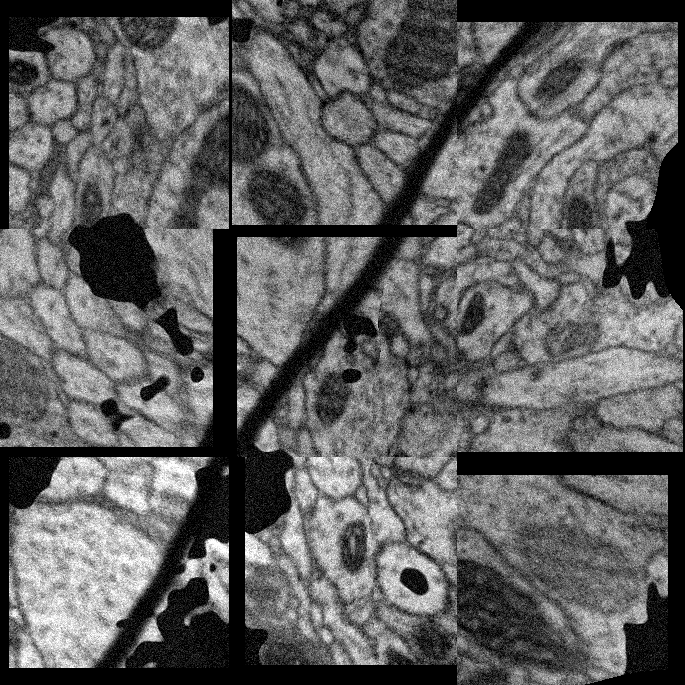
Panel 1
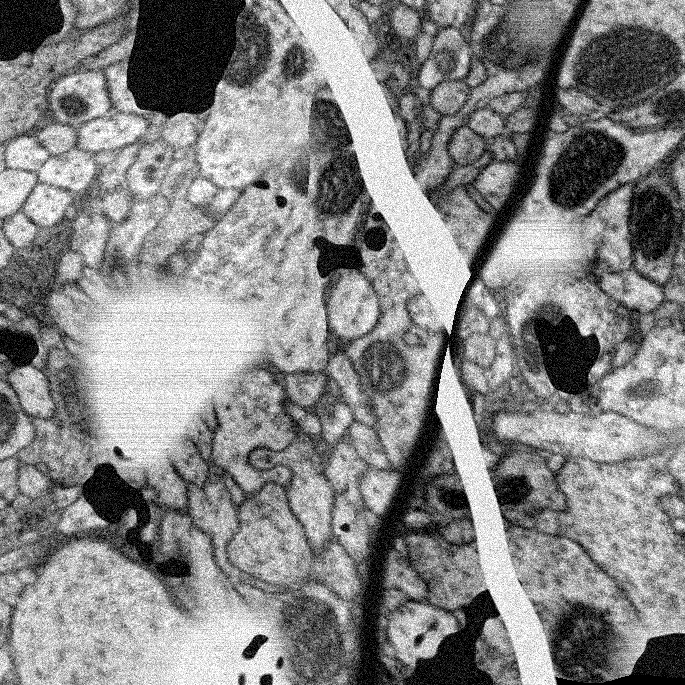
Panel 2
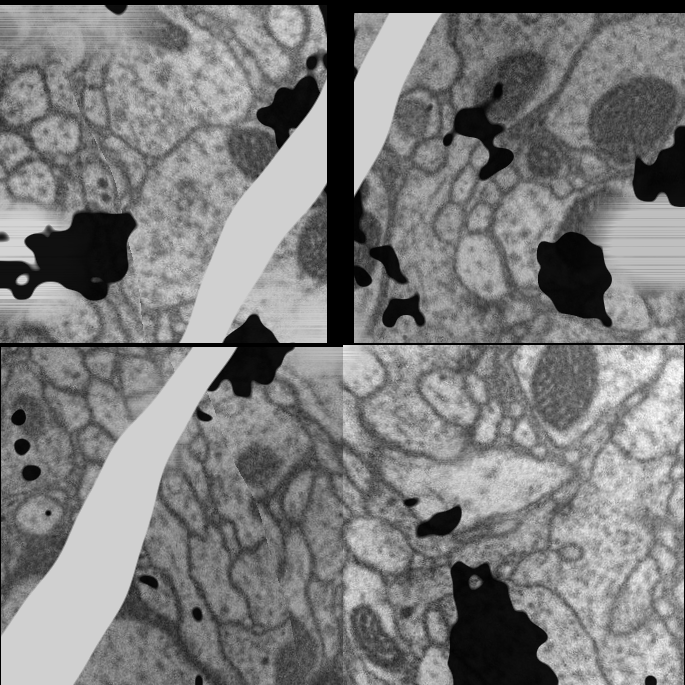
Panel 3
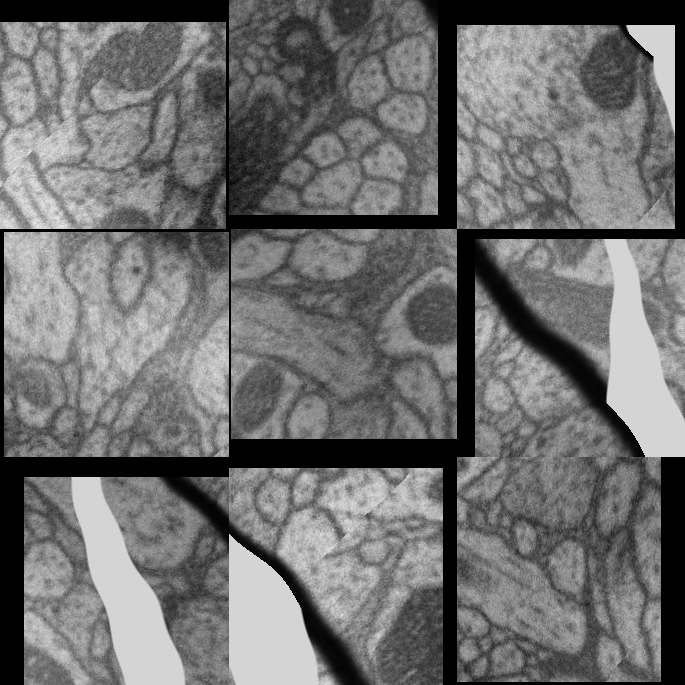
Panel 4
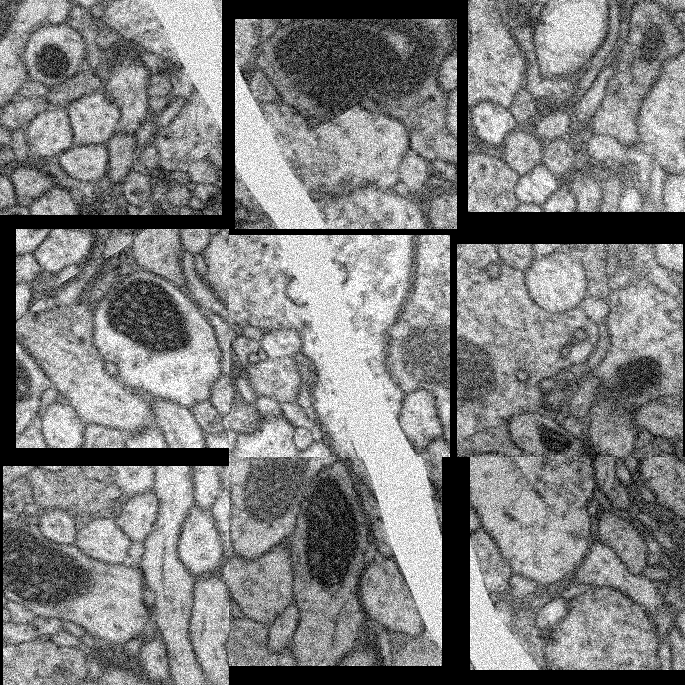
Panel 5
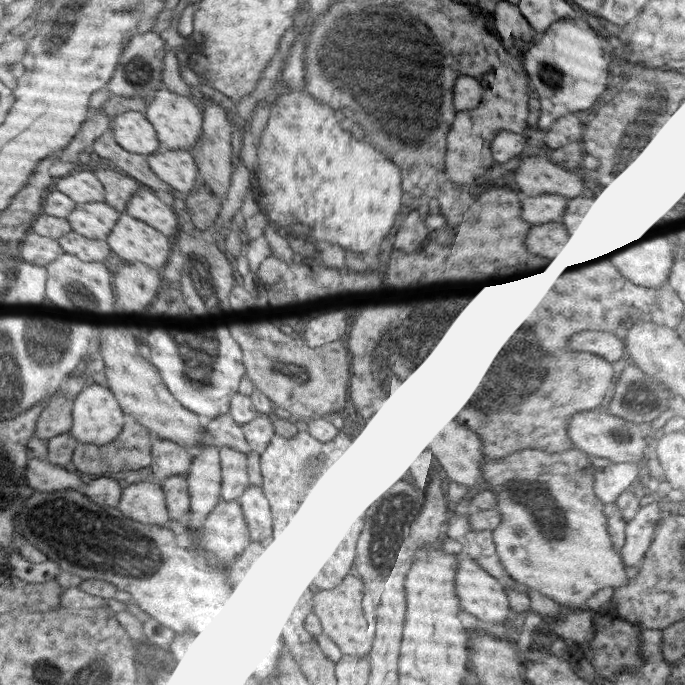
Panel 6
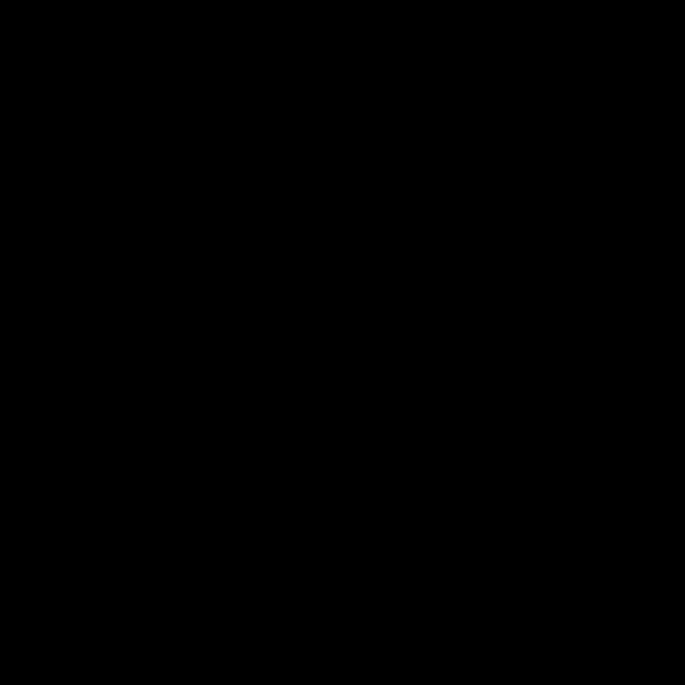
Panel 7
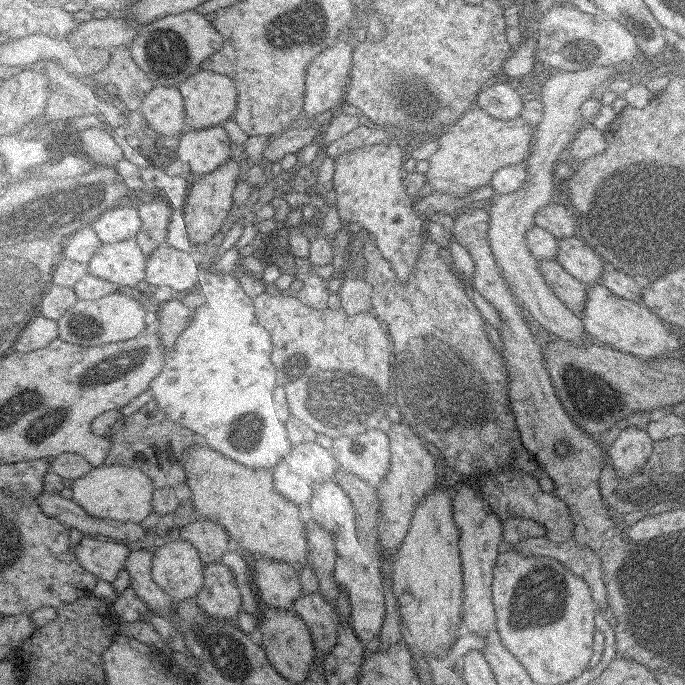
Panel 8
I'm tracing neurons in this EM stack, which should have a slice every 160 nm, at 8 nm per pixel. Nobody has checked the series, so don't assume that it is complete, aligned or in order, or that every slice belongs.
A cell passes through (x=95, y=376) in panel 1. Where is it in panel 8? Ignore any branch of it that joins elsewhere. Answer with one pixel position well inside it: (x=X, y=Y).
(x=220, y=601)

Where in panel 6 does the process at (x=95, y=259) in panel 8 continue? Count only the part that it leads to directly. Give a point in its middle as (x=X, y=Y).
(x=90, y=221)

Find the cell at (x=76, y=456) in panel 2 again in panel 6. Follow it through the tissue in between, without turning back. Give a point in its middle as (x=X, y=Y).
(x=130, y=451)

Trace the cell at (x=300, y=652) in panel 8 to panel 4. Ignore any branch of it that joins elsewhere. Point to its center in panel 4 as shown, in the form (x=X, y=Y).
(x=650, y=543)

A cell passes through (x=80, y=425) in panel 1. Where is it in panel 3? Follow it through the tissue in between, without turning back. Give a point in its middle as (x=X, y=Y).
(x=166, y=540)

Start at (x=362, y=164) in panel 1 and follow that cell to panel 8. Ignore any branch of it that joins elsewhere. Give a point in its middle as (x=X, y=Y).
(x=569, y=292)

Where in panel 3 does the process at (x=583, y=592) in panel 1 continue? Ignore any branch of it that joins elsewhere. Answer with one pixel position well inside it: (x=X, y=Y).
(x=611, y=513)

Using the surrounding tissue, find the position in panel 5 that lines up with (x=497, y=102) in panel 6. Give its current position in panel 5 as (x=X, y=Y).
(x=489, y=90)

